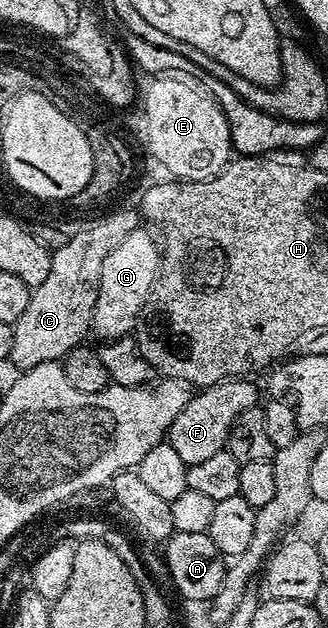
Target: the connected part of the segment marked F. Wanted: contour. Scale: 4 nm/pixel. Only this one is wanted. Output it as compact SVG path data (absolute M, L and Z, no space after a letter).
M234 377L190 394L187 405L183 405L179 417L175 417L167 432L171 449L175 449L175 453L179 453L187 465L199 465L199 461L204 461L206 457L226 450L229 430L231 425L235 425L235 417L258 406L257 387L249 381L245 377Z

